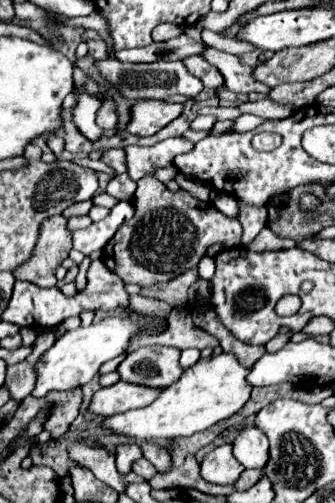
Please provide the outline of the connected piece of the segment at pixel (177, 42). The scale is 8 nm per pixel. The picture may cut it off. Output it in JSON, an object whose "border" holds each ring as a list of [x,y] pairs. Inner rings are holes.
{"border":[[[182,33],[180,37],[164,43],[152,43],[142,49],[116,51],[112,57],[130,63],[152,63],[152,61],[178,61],[188,55],[200,55],[200,53],[202,53],[202,45],[198,45],[196,41],[192,41]]]}

